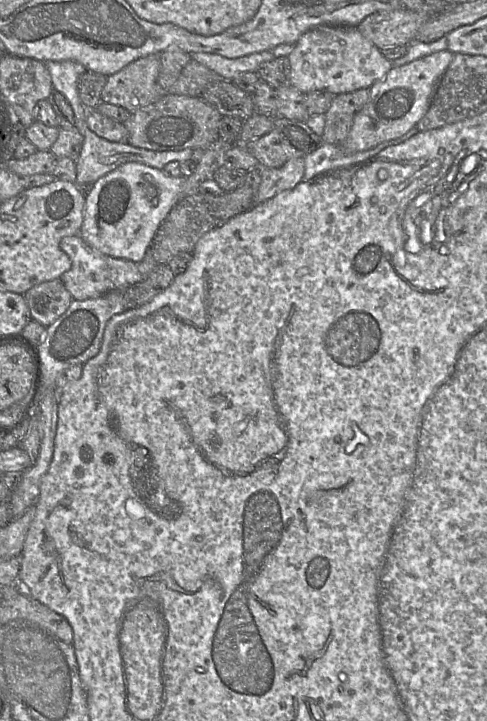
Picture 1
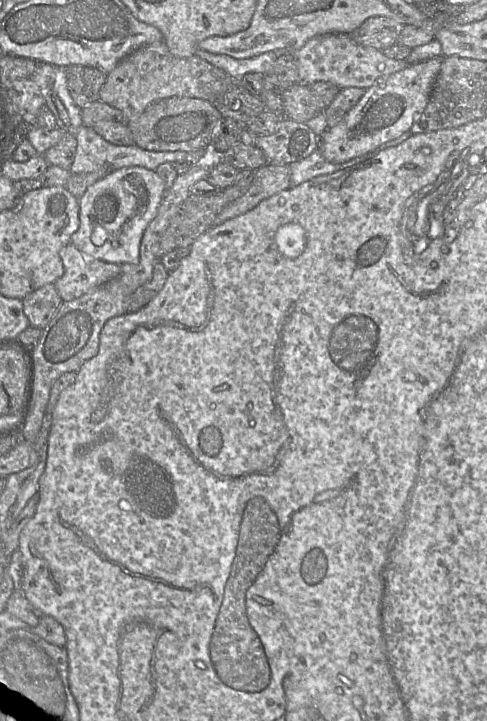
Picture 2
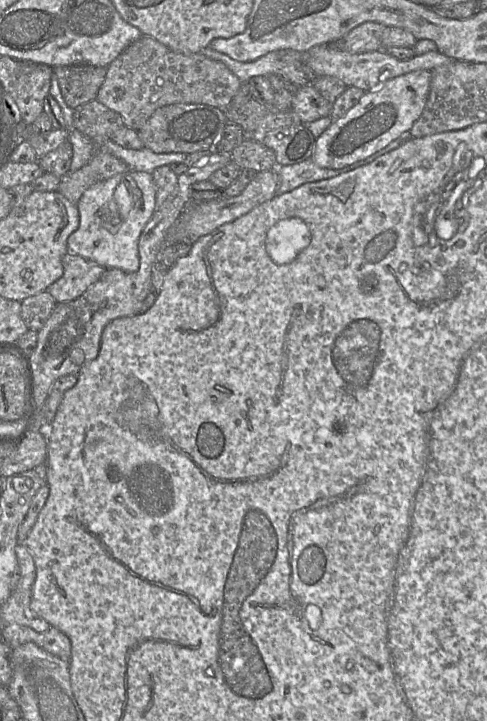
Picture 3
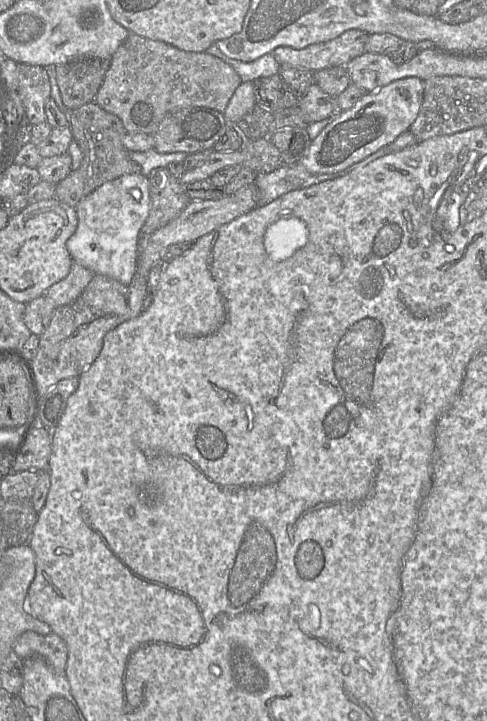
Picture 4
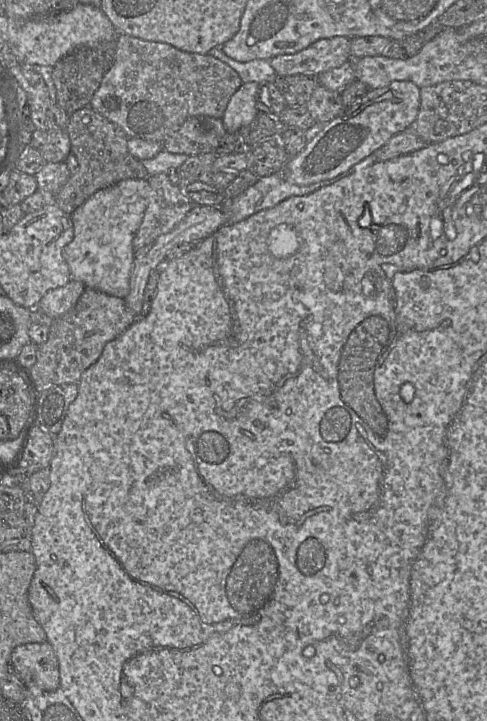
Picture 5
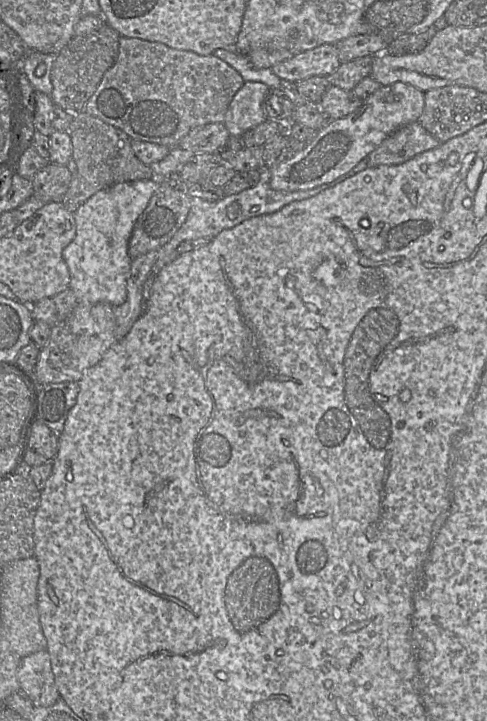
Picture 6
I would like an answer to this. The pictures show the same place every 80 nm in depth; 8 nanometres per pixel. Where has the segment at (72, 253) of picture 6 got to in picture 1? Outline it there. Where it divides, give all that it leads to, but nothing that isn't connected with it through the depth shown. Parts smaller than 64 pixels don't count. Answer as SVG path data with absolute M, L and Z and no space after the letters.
M219 140L206 148L195 171L189 177L170 177L165 175L162 169L129 162L100 177L90 187L80 187L85 192L85 208L79 235L87 245L105 255L130 260L134 263L140 262L150 248L158 227L172 208L186 196L197 193L198 187L203 181L212 179L213 173L222 164L225 149L225 145Z

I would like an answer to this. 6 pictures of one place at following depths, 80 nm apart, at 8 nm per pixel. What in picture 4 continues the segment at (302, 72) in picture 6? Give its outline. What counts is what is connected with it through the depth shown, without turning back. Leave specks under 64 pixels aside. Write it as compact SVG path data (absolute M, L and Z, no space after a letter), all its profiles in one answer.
M358 29L348 30L339 37L304 49L278 47L271 53L281 67L317 72L326 68L340 67L366 53L369 34Z

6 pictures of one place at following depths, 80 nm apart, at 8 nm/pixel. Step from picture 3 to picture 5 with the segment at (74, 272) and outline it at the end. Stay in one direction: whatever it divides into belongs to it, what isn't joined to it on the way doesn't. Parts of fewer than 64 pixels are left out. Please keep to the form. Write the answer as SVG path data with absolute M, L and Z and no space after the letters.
M70 280L65 286L49 290L37 307L51 318L58 318L70 311L85 291L81 281Z

